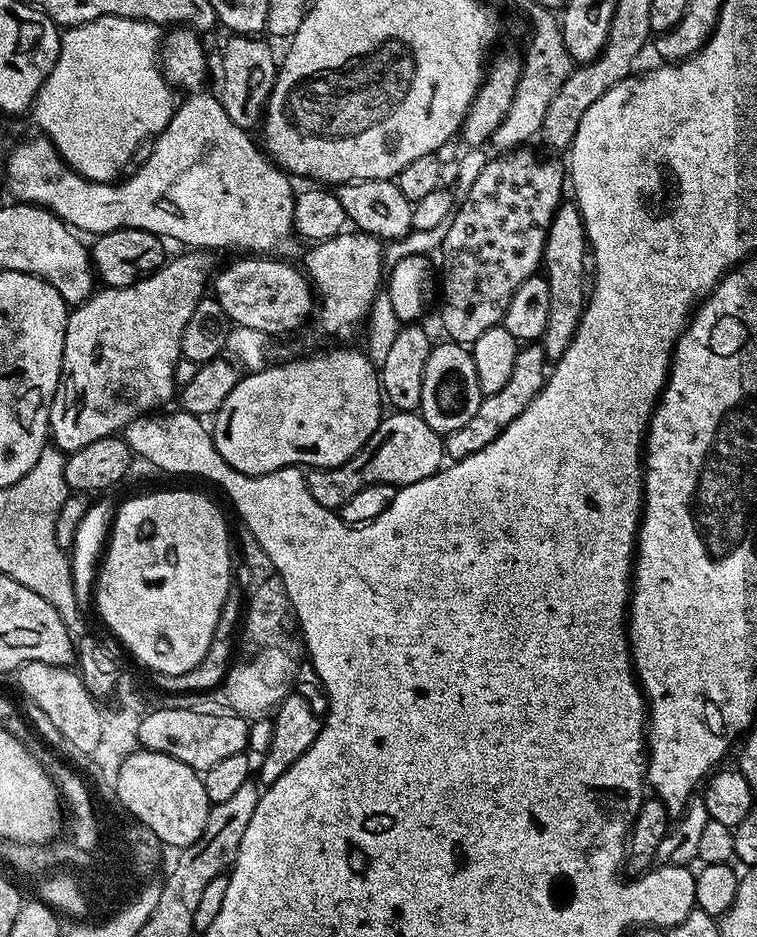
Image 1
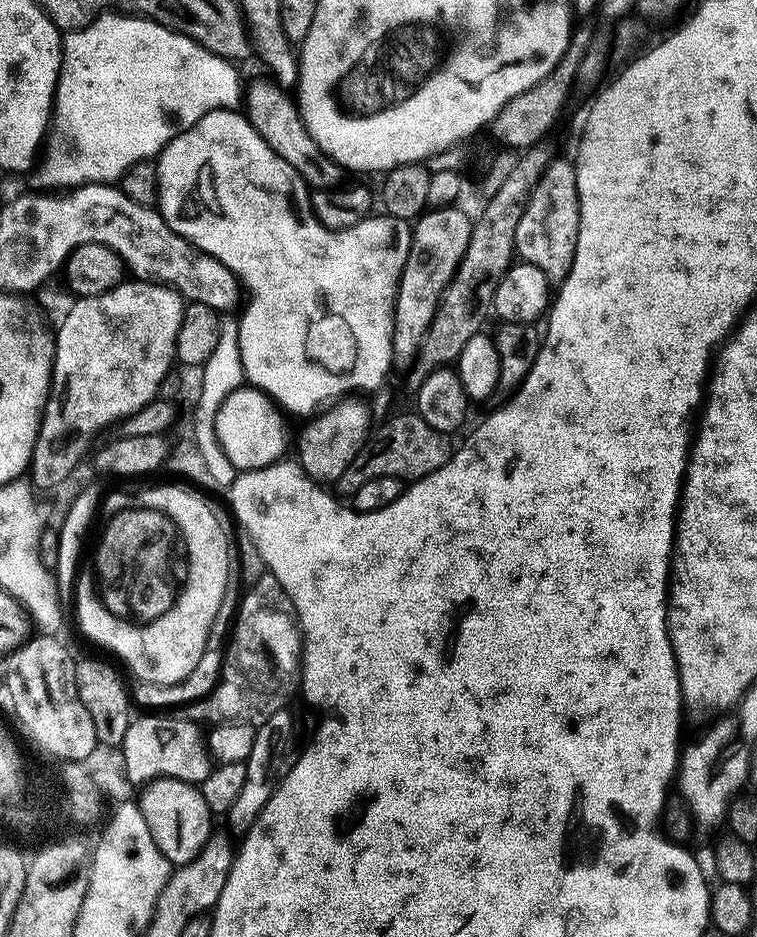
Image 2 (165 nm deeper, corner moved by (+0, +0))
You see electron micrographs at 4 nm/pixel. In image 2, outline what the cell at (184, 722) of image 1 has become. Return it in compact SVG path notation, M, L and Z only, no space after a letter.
M140 714L131 721L122 745L124 774L133 786L147 786L158 779L199 784L208 777L210 754L195 723L172 714Z

